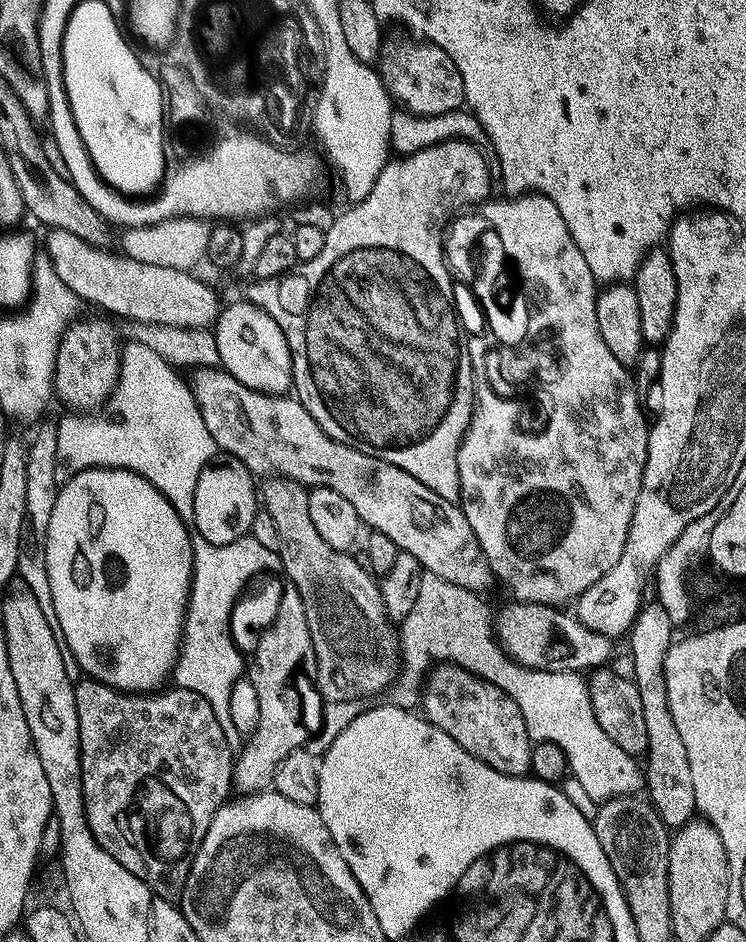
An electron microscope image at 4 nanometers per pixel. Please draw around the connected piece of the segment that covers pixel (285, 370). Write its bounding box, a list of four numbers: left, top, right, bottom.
[214,302,292,394]

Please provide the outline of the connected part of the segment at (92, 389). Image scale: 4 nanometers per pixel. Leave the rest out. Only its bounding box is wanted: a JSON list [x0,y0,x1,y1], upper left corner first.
[54,316,122,414]

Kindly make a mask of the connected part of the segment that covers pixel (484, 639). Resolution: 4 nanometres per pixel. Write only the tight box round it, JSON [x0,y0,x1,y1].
[387,573,638,802]

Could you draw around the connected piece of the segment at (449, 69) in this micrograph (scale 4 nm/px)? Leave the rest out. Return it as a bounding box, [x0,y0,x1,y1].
[378,38,465,116]

